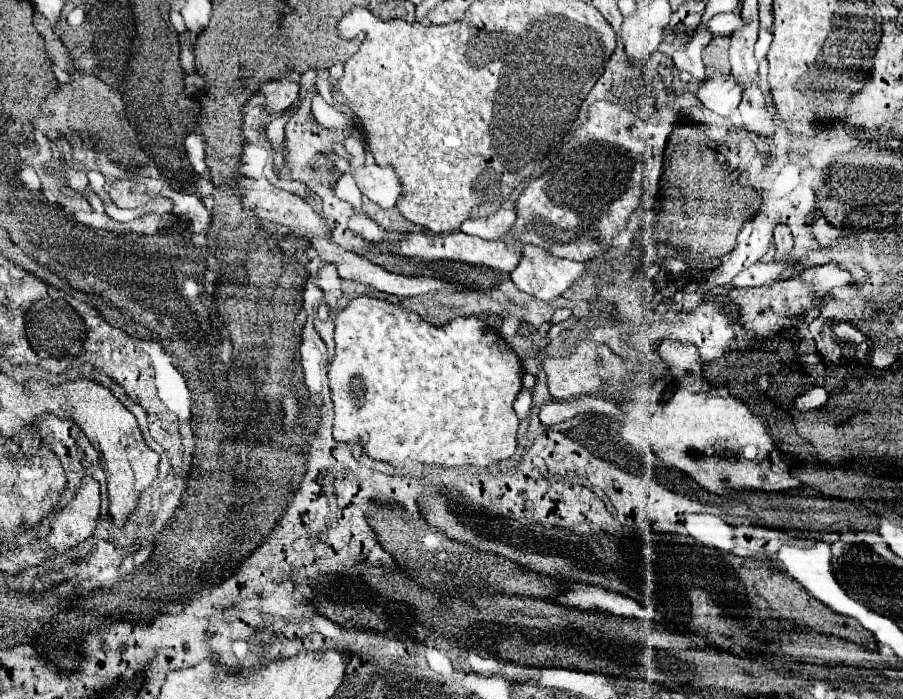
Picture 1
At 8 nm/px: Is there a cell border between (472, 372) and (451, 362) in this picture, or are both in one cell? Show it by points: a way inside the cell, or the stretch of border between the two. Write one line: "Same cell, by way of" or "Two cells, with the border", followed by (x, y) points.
Same cell, by way of (451, 358)

